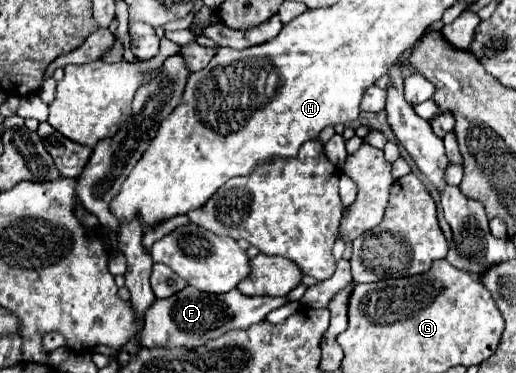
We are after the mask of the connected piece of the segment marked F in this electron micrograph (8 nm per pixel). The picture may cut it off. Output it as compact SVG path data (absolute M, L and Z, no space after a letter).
M186 286L182 292L154 300L154 304L144 314L144 330L140 332L140 344L146 348L152 346L200 346L212 338L222 336L234 328L250 328L266 318L266 314L274 308L286 306L290 302L288 296L260 296L250 298L240 290L230 290L226 294L206 294L192 286Z

